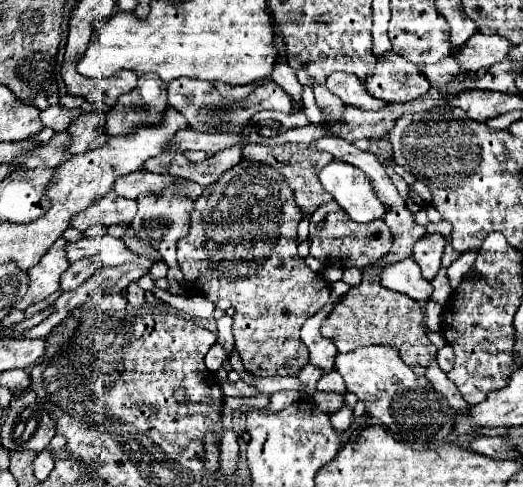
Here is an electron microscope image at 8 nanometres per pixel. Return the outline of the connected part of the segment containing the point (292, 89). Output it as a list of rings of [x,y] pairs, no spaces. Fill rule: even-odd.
[[[278,30],[274,34],[274,46],[278,52],[278,56],[276,56],[278,60],[276,60],[276,66],[274,66],[274,72],[270,78],[292,98],[294,110],[300,110],[302,108],[302,84],[298,82],[294,68],[288,66],[288,50],[286,50],[284,38]]]

